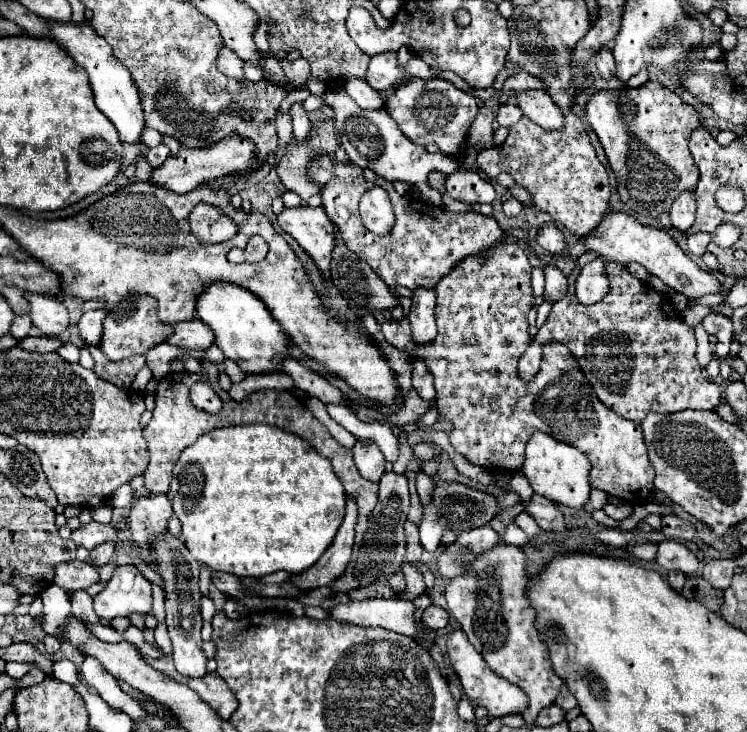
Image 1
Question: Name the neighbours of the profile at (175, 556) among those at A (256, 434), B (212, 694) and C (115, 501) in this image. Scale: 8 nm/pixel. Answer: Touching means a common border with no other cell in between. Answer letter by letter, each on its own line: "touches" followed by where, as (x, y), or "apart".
A: touches (190, 551)
B: touches (197, 676)
C: apart

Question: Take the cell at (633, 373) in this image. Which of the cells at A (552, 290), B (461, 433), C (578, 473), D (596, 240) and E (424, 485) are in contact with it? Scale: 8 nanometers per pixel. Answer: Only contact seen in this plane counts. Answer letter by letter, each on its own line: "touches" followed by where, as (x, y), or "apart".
A: touches (565, 292)
B: touches (589, 381)
C: apart
D: touches (616, 262)
E: apart

